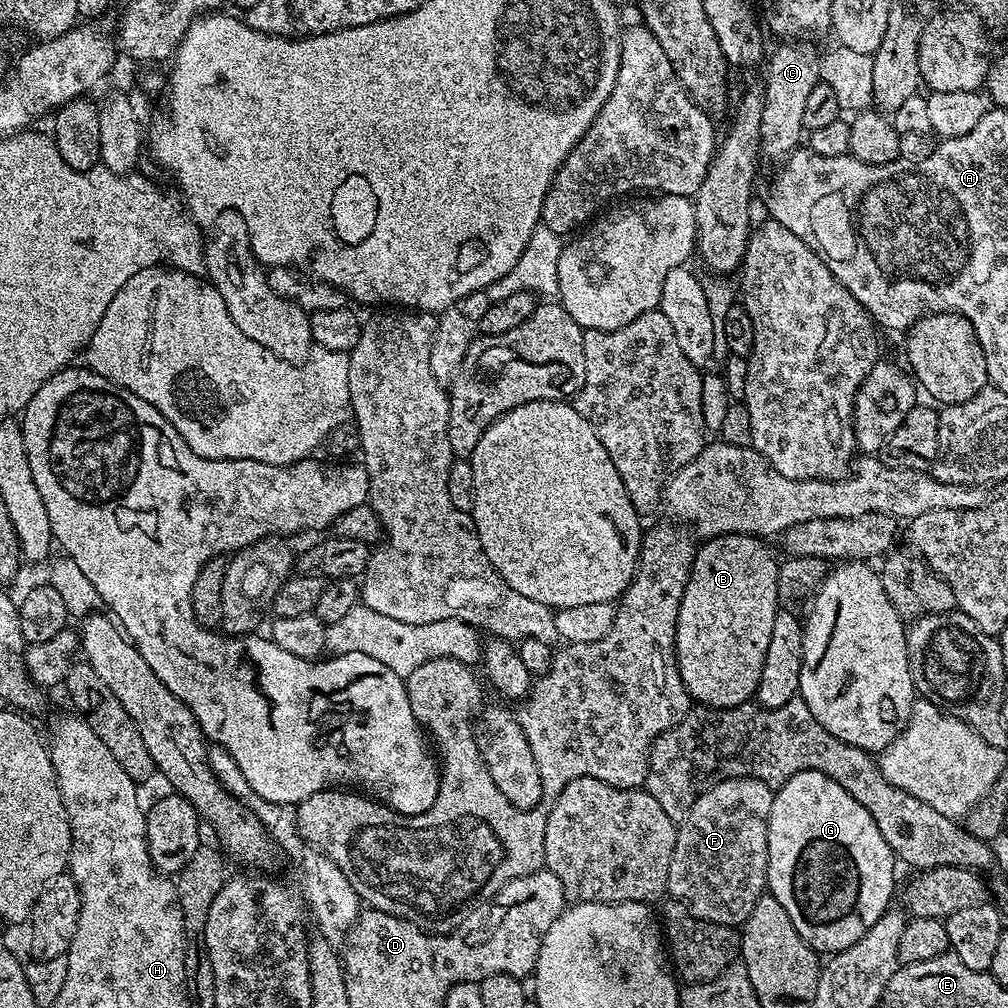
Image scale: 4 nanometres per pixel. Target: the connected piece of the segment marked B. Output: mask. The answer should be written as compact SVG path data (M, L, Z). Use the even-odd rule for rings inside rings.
M713 536L705 539L696 549L696 557L690 570L690 578L686 582L686 590L682 594L682 602L678 606L678 622L676 623L676 665L680 677L688 693L697 705L714 709L736 708L739 704L747 704L755 697L758 678L762 678L762 662L766 662L766 646L770 646L770 630L774 630L774 614L782 597L778 590L777 557L772 557L772 552L767 548L765 541L759 536Z

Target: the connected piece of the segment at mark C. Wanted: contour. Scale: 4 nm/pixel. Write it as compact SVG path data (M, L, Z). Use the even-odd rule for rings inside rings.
M784 42L776 53L769 55L768 73L764 76L764 105L760 123L760 156L768 160L787 161L805 135L804 115L806 101L814 86L822 83L820 78L820 56L804 42ZM800 135L801 140L800 140Z

